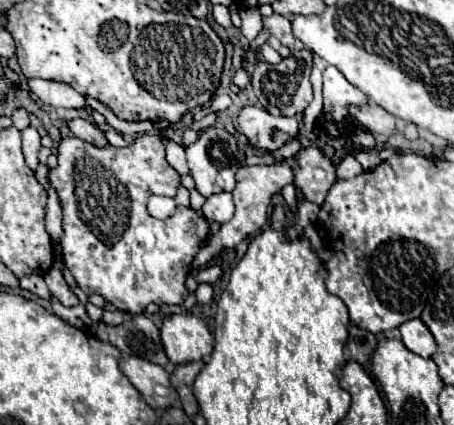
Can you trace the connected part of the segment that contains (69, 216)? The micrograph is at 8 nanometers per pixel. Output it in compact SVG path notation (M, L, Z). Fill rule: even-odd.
M69 135L59 141L57 155L59 165L55 169L49 169L49 181L59 195L59 203L63 209L63 261L75 277L77 285L87 295L103 295L115 309L131 315L143 313L149 303L183 303L189 295L183 285L185 277L195 255L201 249L201 243L207 237L209 227L199 211L183 205L179 205L175 215L169 219L155 219L147 213L147 199L151 197L151 193L175 197L177 187L181 185L179 173L165 159L165 145L161 137L141 135L129 147L99 149L87 141Z

